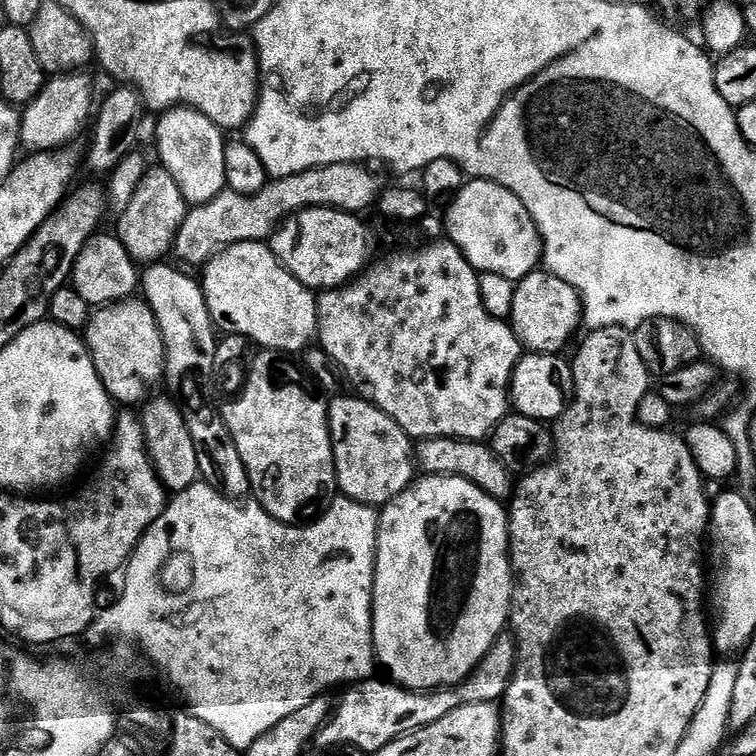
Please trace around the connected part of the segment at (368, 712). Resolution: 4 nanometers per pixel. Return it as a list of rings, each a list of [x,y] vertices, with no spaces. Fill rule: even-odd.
[[[505,634],[496,639],[496,644],[486,654],[482,663],[455,688],[437,690],[435,692],[417,692],[393,684],[387,679],[369,678],[359,681],[347,689],[348,692],[340,700],[340,705],[323,721],[314,736],[314,744],[320,748],[332,748],[335,744],[349,744],[360,752],[378,754],[390,742],[408,732],[416,732],[419,728],[438,722],[438,718],[446,718],[450,710],[458,710],[458,706],[466,706],[474,702],[496,704],[503,701],[512,675],[516,669],[517,645],[515,635]]]

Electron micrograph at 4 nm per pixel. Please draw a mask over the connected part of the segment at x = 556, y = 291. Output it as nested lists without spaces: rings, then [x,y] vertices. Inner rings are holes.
[[[537,270],[516,284],[510,323],[521,345],[529,353],[563,353],[568,339],[582,328],[583,319],[584,307],[580,305],[580,296],[574,286],[562,282],[562,278],[558,278],[553,272]]]

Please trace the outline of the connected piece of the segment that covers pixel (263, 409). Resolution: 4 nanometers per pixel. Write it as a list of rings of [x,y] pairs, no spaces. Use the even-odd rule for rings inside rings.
[[[271,350],[257,353],[244,393],[233,404],[223,405],[224,421],[234,438],[234,446],[238,446],[238,454],[242,454],[242,466],[246,466],[256,503],[283,524],[304,526],[319,520],[338,495],[332,435],[328,429],[329,401],[307,371],[292,361],[295,359],[291,355]],[[288,380],[296,380],[296,388]]]

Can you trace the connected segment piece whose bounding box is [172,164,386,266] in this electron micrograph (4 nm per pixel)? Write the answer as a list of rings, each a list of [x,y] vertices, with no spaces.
[[[331,164],[280,176],[254,196],[243,196],[227,190],[220,192],[210,202],[189,207],[188,217],[182,222],[172,243],[172,252],[181,260],[181,265],[204,266],[217,252],[232,244],[267,241],[288,217],[307,208],[333,208],[339,212],[364,214],[371,204],[373,207],[379,201],[386,188],[386,184],[370,169],[363,164]]]

